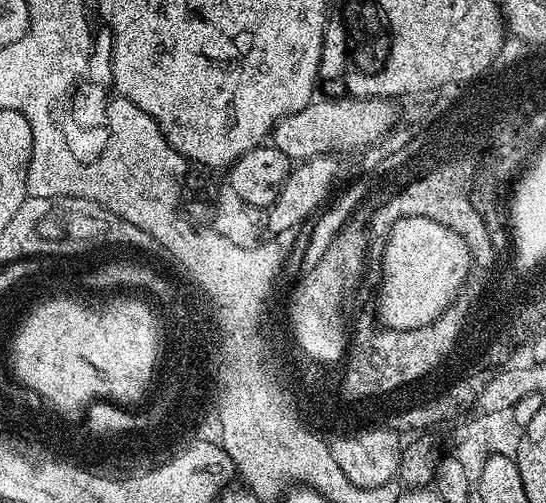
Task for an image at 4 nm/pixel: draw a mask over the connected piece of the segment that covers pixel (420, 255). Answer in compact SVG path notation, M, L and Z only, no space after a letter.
M408 217L394 222L382 246L384 270L380 278L385 282L384 319L395 322L396 328L412 328L442 314L467 272L468 255L462 254L460 240L455 240L452 232L438 229L437 224Z

